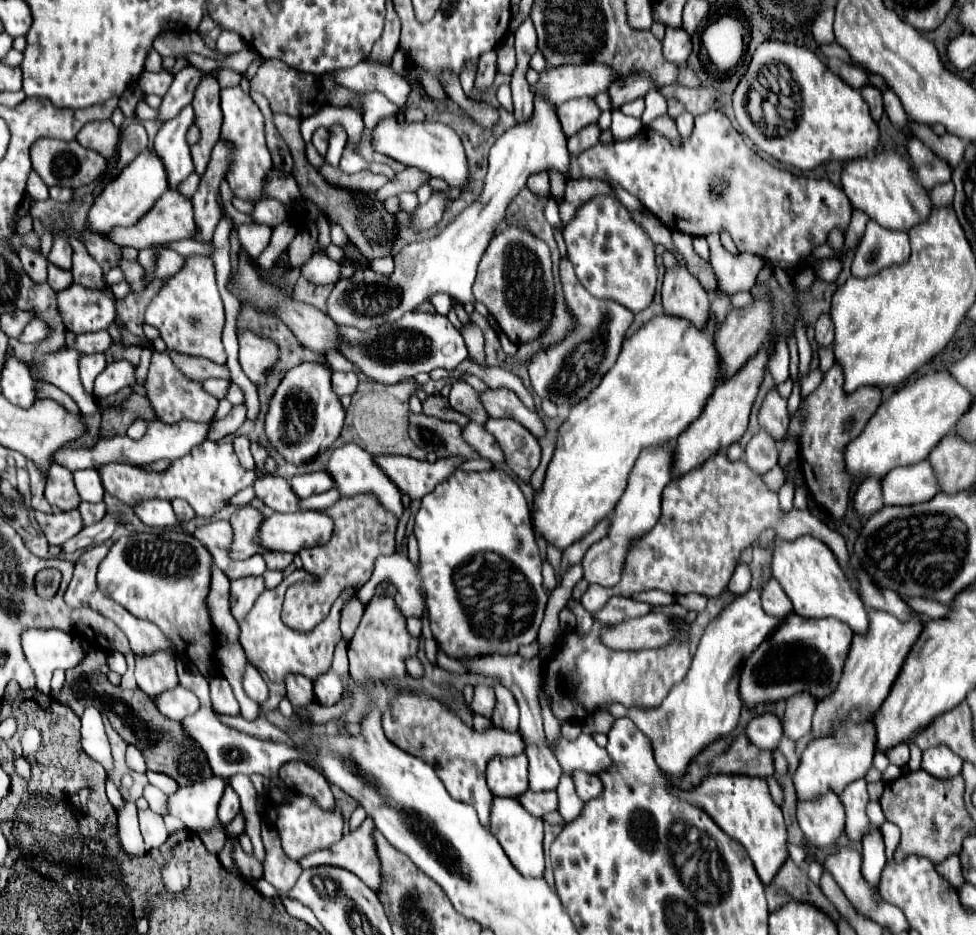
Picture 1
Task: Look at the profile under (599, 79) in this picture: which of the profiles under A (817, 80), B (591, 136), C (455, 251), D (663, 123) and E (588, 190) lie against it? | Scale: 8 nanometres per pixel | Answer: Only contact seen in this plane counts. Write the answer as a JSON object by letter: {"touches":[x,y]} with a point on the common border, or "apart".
{"A":"apart","B":"apart","C":{"touches":[546,101]},"D":"apart","E":"apart"}

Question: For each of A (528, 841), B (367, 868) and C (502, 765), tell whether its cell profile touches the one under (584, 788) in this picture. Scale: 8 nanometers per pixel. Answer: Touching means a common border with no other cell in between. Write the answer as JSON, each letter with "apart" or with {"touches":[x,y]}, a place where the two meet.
{"A":"apart","B":"apart","C":"apart"}

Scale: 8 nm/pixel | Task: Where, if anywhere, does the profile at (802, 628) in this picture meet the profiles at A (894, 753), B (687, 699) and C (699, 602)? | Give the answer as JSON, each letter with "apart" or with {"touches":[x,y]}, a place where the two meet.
{"A":"apart","B":{"touches":[748,658]},"C":"apart"}

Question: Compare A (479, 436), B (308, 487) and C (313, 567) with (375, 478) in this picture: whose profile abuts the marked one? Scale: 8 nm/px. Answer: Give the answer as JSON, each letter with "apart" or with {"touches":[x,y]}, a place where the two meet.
{"A":"apart","B":{"touches":[330,477]},"C":{"touches":[377,501]}}

